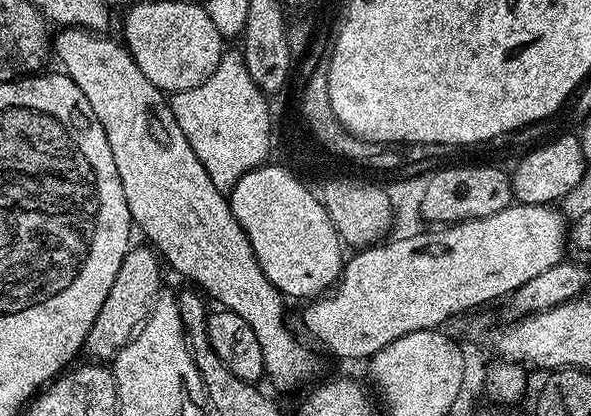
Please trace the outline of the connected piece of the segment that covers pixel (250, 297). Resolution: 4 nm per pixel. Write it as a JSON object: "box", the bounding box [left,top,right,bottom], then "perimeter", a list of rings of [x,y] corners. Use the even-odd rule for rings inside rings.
{"box":[52,27,319,387],"perimeter":[[[63,27],[57,33],[59,35],[55,34],[52,39],[53,58],[58,58],[58,63],[62,66],[59,68],[69,79],[76,81],[76,85],[80,85],[80,93],[84,93],[84,97],[88,97],[88,105],[92,105],[92,113],[96,113],[96,121],[100,121],[100,125],[104,129],[104,137],[108,137],[108,149],[112,149],[112,161],[116,161],[116,173],[120,177],[120,185],[124,189],[124,201],[128,201],[128,213],[130,214],[131,224],[137,230],[139,227],[146,234],[147,240],[145,239],[145,242],[158,252],[169,270],[171,267],[172,270],[179,271],[186,279],[194,278],[199,283],[197,286],[211,300],[214,298],[218,302],[215,304],[221,305],[227,311],[234,311],[240,317],[244,317],[244,321],[248,321],[248,326],[252,328],[252,333],[256,333],[256,341],[260,341],[260,353],[264,355],[264,375],[267,380],[270,378],[278,387],[298,387],[301,383],[308,382],[318,371],[319,352],[317,350],[314,350],[315,352],[309,351],[300,340],[294,339],[289,325],[286,324],[286,307],[282,304],[285,303],[284,297],[272,285],[272,281],[268,281],[268,277],[264,277],[264,273],[256,261],[256,253],[252,253],[252,245],[248,241],[244,229],[240,229],[240,221],[236,221],[236,217],[232,213],[229,198],[219,187],[212,185],[212,177],[208,177],[208,169],[204,169],[204,165],[200,165],[200,157],[196,157],[188,137],[184,137],[184,129],[180,129],[180,125],[174,116],[174,111],[170,108],[167,96],[159,87],[152,85],[152,81],[148,81],[144,77],[144,73],[140,73],[140,65],[136,65],[136,61],[130,56],[130,52],[126,50],[125,46],[117,38],[115,38],[116,40],[106,39],[110,37],[103,37],[101,34],[92,31],[83,31],[81,27]]]}

